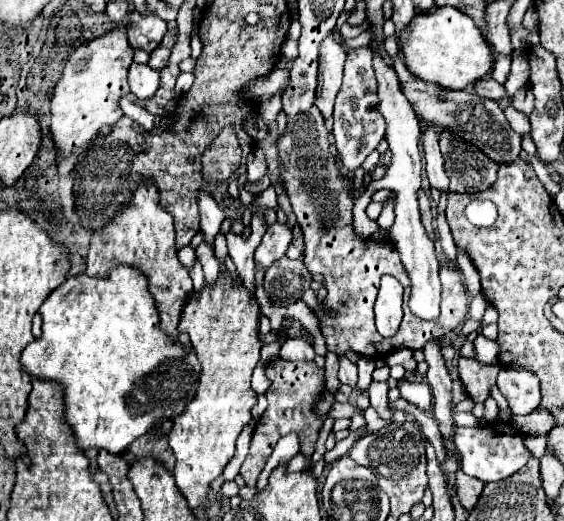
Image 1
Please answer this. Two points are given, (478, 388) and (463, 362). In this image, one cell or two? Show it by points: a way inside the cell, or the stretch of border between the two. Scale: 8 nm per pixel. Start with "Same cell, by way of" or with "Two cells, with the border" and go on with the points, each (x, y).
Same cell, by way of (471, 375)

